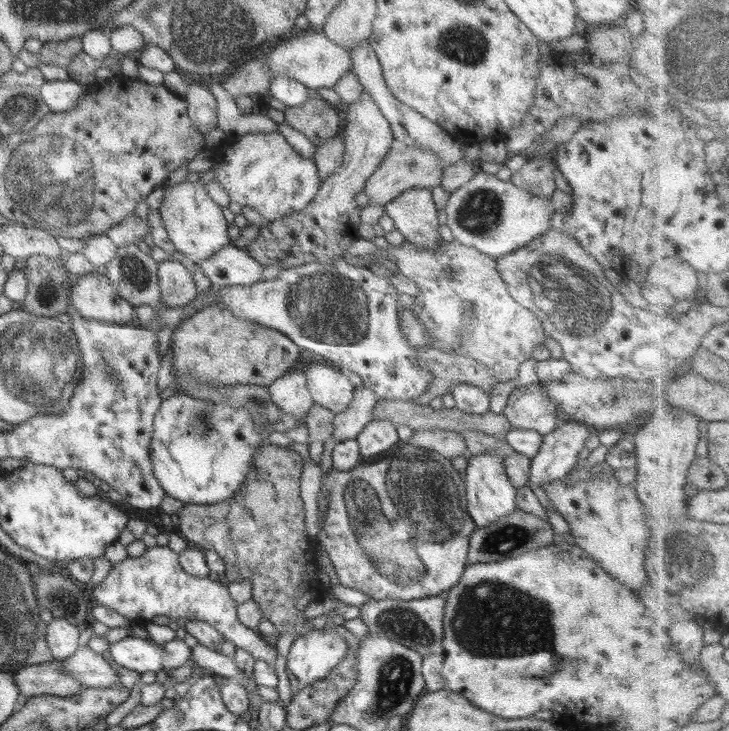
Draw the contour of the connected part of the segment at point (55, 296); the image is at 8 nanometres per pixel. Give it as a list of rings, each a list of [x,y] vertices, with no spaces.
[[[36,255],[27,258],[22,269],[28,279],[27,295],[17,310],[25,310],[32,316],[56,318],[70,308],[69,288],[74,276],[64,265],[66,257],[48,258]]]

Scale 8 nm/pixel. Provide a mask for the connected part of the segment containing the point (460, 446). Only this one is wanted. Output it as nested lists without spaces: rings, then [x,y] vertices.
[[[432,428],[413,431],[412,437],[405,442],[428,450],[435,450],[449,459],[455,456],[466,456],[469,449],[462,433]]]

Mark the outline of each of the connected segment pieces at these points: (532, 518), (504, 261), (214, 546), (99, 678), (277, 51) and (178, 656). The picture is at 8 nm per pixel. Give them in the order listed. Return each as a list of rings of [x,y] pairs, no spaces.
[[[516,509],[505,517],[490,523],[488,526],[474,529],[469,538],[468,564],[478,562],[497,562],[512,558],[526,552],[537,550],[554,542],[552,525],[542,517],[529,514],[522,509]]]
[[[550,230],[495,261],[512,298],[539,318],[545,335],[560,345],[572,373],[590,380],[628,377],[651,382],[652,361],[644,358],[646,368],[640,370],[638,362],[634,362],[634,350],[644,344],[652,311],[632,306],[606,280],[603,266],[573,236]]]
[[[267,443],[253,454],[247,478],[230,500],[211,505],[186,504],[177,512],[178,530],[186,542],[200,550],[218,553],[225,563],[228,581],[248,580],[252,588],[251,599],[262,609],[262,617],[277,627],[280,636],[290,639],[314,630],[303,616],[304,609],[312,603],[320,603],[328,592],[317,574],[318,564],[314,554],[317,545],[305,529],[305,510],[299,487],[302,471],[303,458],[298,452]]]
[[[79,646],[70,658],[64,659],[63,672],[71,674],[86,688],[112,688],[114,684],[120,684],[117,671],[89,646]]]
[[[304,30],[285,41],[279,41],[266,54],[270,75],[288,76],[304,84],[314,94],[321,88],[334,88],[344,74],[351,72],[351,55],[345,48],[332,42],[321,30]]]
[[[130,634],[121,636],[119,641],[109,647],[114,662],[143,672],[161,672],[162,670],[181,667],[191,656],[191,648],[178,638],[157,644],[149,639],[133,638]]]

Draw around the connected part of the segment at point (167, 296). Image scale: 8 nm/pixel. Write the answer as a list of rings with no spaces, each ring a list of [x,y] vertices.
[[[159,262],[157,277],[161,301],[168,308],[192,303],[200,294],[191,273],[181,262]]]

